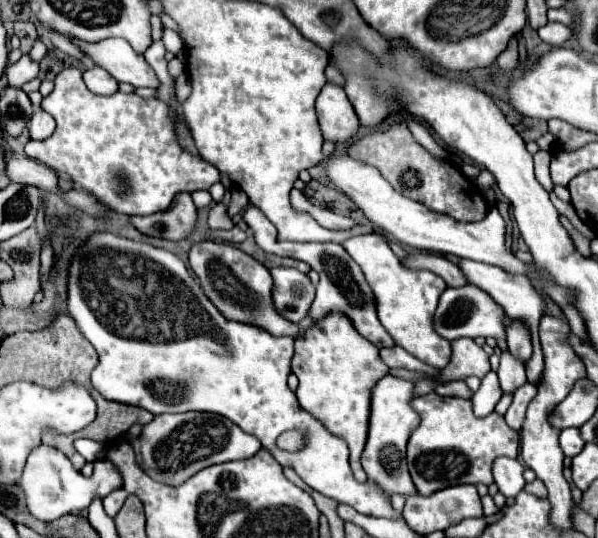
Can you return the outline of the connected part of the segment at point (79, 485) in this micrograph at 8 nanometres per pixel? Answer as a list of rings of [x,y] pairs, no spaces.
[[[41,443],[31,451],[19,485],[27,495],[29,513],[41,521],[51,521],[67,513],[79,513],[81,509],[89,507],[95,497],[109,495],[113,489],[117,489],[117,485],[121,485],[121,475],[113,469],[111,461],[97,459],[93,475],[85,477],[81,471],[73,469],[69,457],[65,457],[63,451]]]

